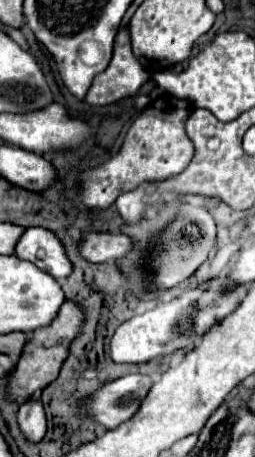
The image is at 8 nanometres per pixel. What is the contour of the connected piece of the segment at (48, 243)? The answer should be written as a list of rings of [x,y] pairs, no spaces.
[[[28,228],[16,244],[16,256],[36,264],[54,278],[72,274],[72,262],[60,238],[48,228]]]

